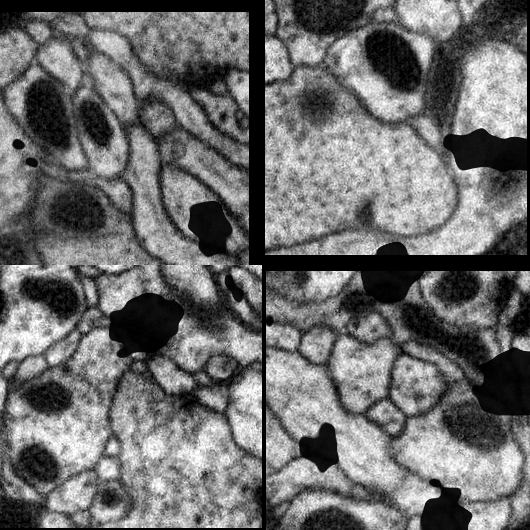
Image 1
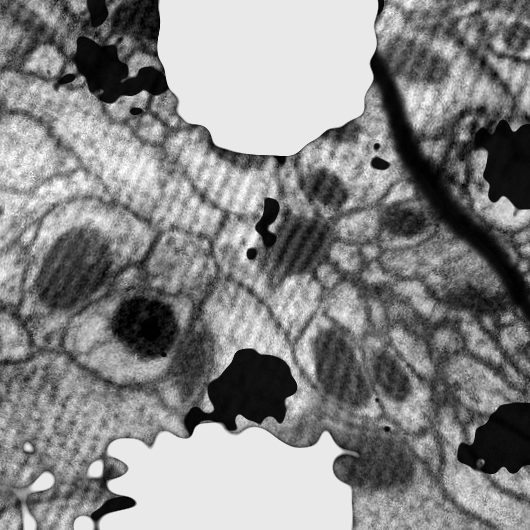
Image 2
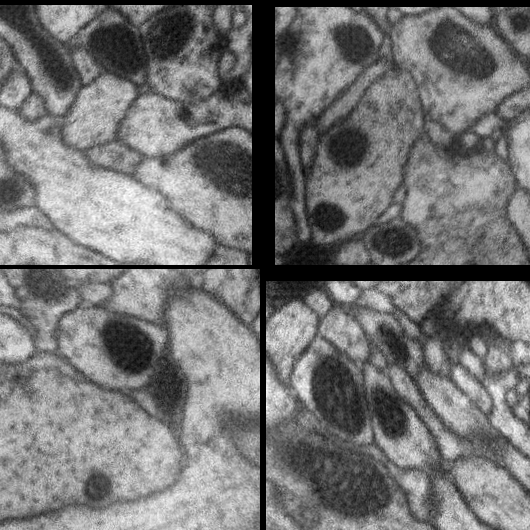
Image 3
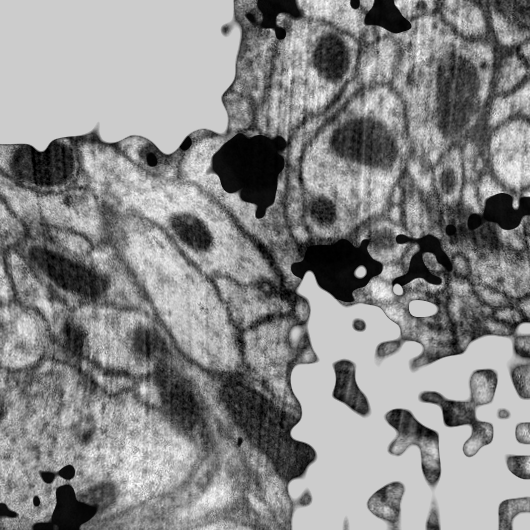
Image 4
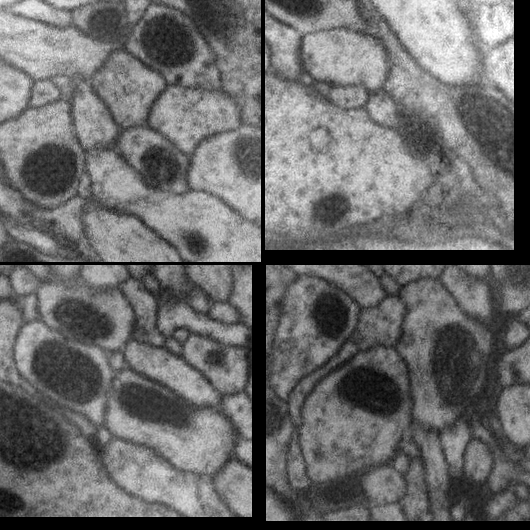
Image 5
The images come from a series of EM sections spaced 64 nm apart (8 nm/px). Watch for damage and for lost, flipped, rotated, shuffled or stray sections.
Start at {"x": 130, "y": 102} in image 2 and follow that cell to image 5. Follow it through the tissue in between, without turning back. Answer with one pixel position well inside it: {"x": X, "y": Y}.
{"x": 130, "y": 87}

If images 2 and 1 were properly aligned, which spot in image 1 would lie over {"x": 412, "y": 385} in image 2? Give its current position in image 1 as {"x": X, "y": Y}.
{"x": 120, "y": 141}

